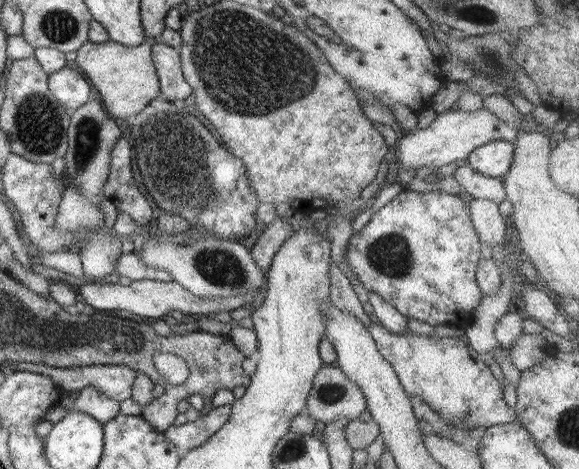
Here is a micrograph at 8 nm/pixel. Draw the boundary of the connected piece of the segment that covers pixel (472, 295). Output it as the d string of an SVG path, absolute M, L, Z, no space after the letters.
M401 190L394 198L372 213L369 221L346 242L343 260L366 293L379 296L406 320L415 318L428 326L457 326L461 330L473 321L472 311L481 301L475 280L481 242L471 224L464 195L439 190L428 193Z

